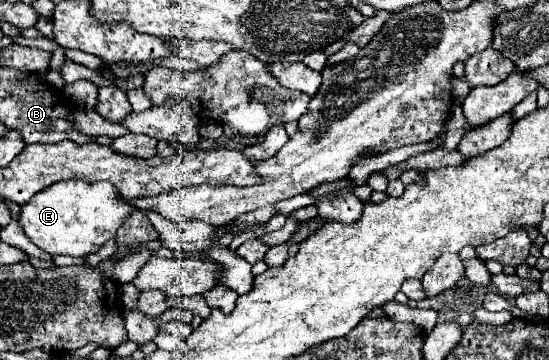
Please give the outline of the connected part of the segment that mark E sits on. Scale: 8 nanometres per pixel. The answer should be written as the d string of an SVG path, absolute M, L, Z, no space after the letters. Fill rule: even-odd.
M59 181L37 193L21 207L19 223L27 237L47 253L85 257L113 239L115 231L133 211L135 207L123 199L109 181Z

